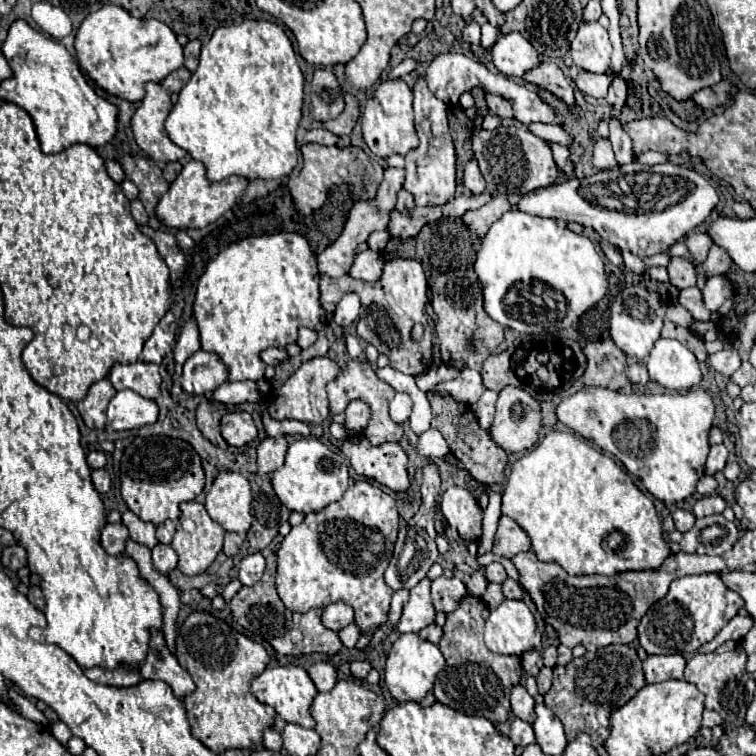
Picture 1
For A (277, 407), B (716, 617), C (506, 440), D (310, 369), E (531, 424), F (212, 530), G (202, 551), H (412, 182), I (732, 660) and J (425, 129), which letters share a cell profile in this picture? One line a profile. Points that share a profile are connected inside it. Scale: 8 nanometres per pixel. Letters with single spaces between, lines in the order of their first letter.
A D
B
C E
F G
H J
I

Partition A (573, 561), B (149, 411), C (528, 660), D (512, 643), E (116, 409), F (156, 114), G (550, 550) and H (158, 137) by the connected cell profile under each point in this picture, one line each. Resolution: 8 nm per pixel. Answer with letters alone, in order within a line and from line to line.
A G
B E
C
D
F H

